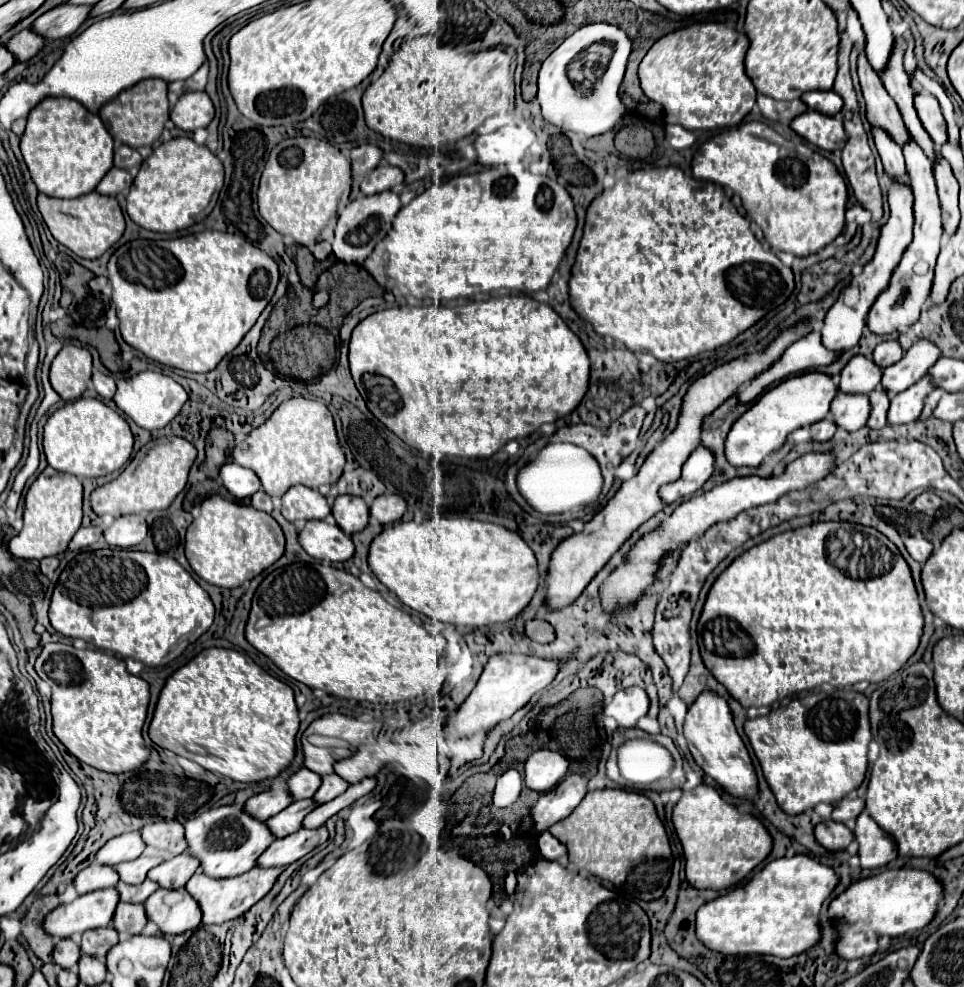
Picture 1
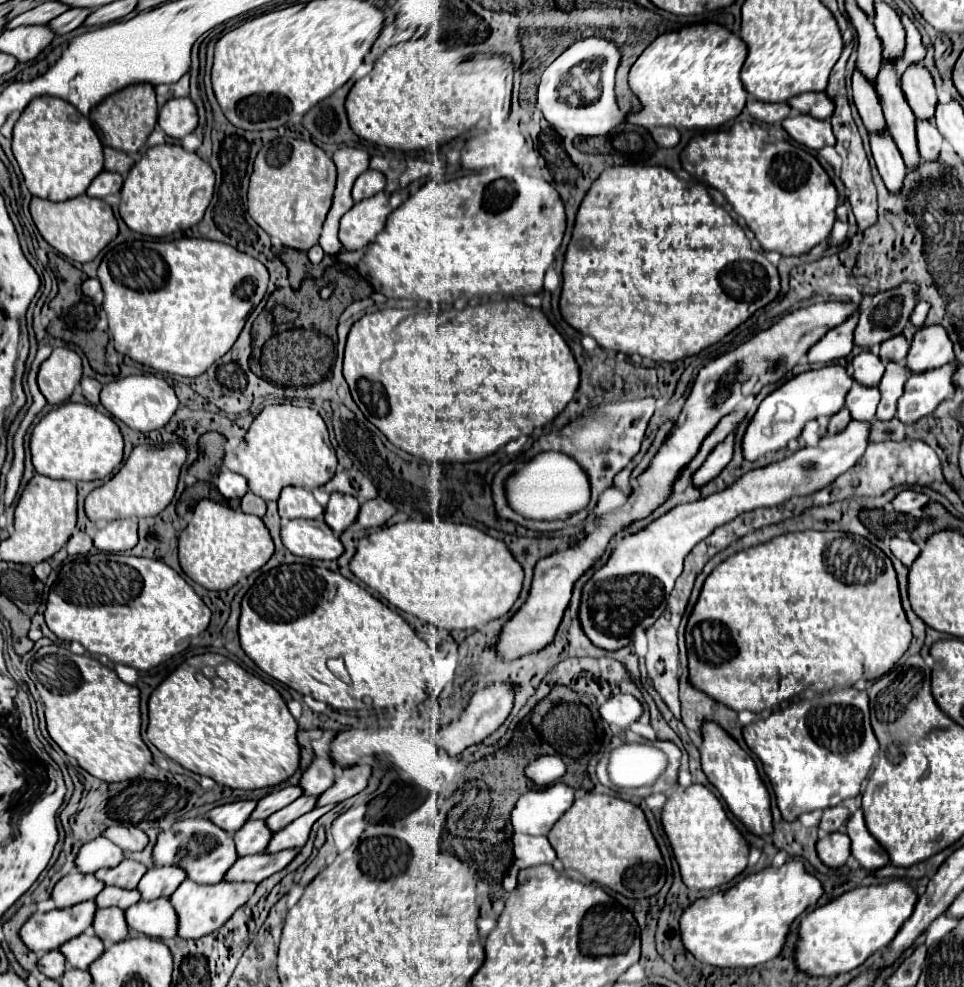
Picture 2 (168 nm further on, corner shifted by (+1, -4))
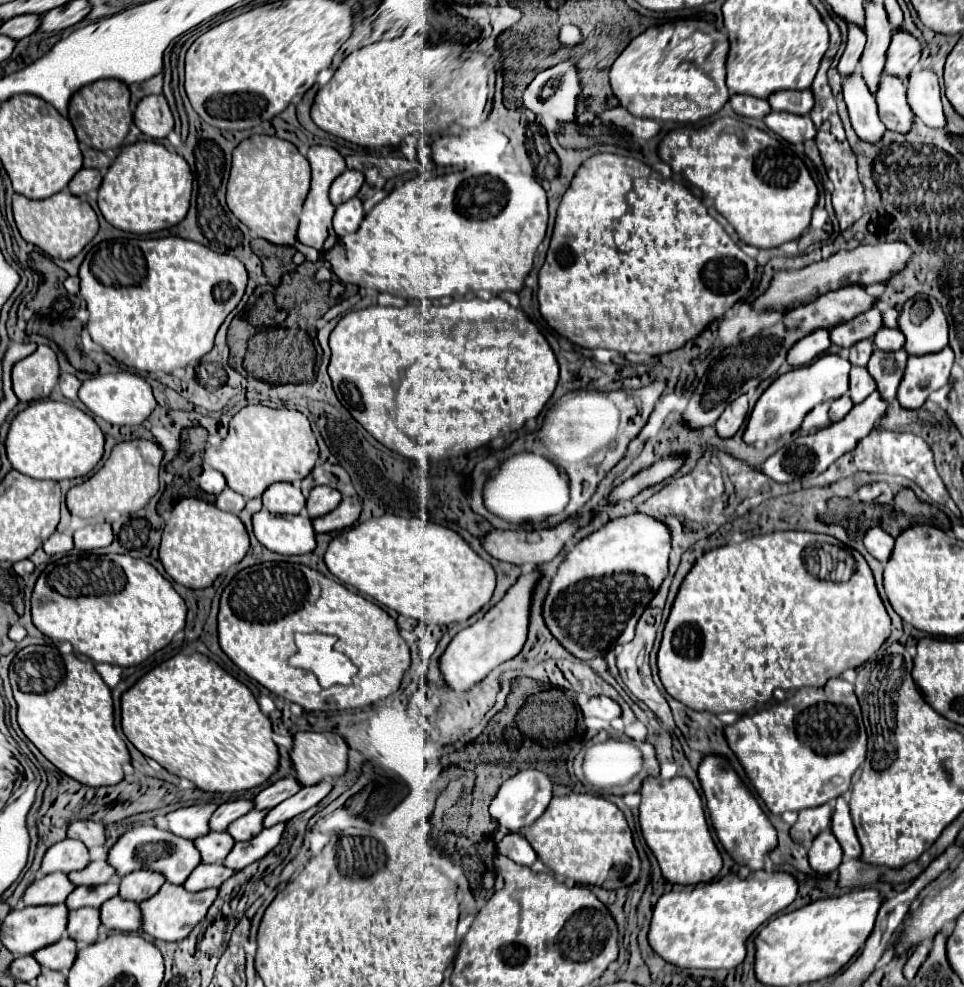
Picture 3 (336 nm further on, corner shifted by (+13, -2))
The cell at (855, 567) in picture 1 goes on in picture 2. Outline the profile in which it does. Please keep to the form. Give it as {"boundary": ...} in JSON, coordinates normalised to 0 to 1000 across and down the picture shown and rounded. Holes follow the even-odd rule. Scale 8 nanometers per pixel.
{"boundary":[[[831,538],[831,540],[814,540],[798,550],[783,552],[775,558],[762,560],[754,564],[750,570],[746,570],[740,581],[733,585],[727,603],[717,619],[717,625],[713,629],[713,641],[711,641],[711,653],[713,653],[713,670],[715,670],[715,692],[735,704],[738,708],[754,714],[760,720],[777,718],[781,722],[789,722],[794,718],[800,718],[808,714],[810,710],[818,708],[821,704],[827,704],[835,698],[841,700],[856,700],[864,696],[883,696],[893,686],[899,690],[908,690],[912,684],[920,682],[924,674],[941,660],[945,651],[945,633],[939,625],[939,619],[935,615],[935,605],[930,597],[930,585],[924,568],[920,562],[899,550],[899,546],[885,542],[885,540],[862,540],[862,538]]]}

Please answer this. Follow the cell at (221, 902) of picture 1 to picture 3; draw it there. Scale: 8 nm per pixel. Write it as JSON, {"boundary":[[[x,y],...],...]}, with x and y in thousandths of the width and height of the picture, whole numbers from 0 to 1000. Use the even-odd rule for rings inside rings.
{"boundary":[[[169,895],[169,899],[152,913],[146,915],[148,923],[148,943],[157,947],[159,951],[169,951],[169,953],[190,953],[204,935],[209,935],[225,911],[227,901],[211,901],[211,903],[194,903],[190,897],[179,897],[179,895]]]}

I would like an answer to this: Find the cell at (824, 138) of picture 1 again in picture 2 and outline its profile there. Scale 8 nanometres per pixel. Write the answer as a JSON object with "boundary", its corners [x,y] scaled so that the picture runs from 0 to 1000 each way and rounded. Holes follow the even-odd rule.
{"boundary":[[[823,114],[812,123],[812,129],[827,145],[839,151],[852,151],[856,147],[866,147],[866,137],[858,121],[845,121],[841,117]]]}

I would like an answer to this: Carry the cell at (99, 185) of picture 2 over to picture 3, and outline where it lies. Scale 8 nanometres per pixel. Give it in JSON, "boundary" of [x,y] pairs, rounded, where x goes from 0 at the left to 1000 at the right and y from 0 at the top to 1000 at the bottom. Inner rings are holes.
{"boundary":[[[84,171],[72,185],[72,194],[76,198],[88,198],[96,191],[103,191],[107,185],[107,177],[101,171]]]}

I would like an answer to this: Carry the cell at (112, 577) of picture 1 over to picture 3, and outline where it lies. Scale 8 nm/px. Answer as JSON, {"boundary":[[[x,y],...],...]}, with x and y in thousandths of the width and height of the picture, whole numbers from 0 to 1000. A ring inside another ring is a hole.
{"boundary":[[[76,558],[59,568],[53,568],[40,583],[32,605],[34,633],[57,649],[72,649],[80,664],[88,664],[99,672],[136,676],[150,670],[155,664],[173,656],[177,647],[192,635],[194,613],[159,572],[136,562],[101,562]]]}

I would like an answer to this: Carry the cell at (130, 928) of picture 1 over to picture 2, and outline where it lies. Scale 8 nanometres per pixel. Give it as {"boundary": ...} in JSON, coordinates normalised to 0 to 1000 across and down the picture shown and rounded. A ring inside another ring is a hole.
{"boundary":[[[119,919],[101,921],[96,931],[96,941],[99,941],[99,947],[107,953],[109,961],[115,961],[119,955],[132,951],[134,947],[128,923]]]}

